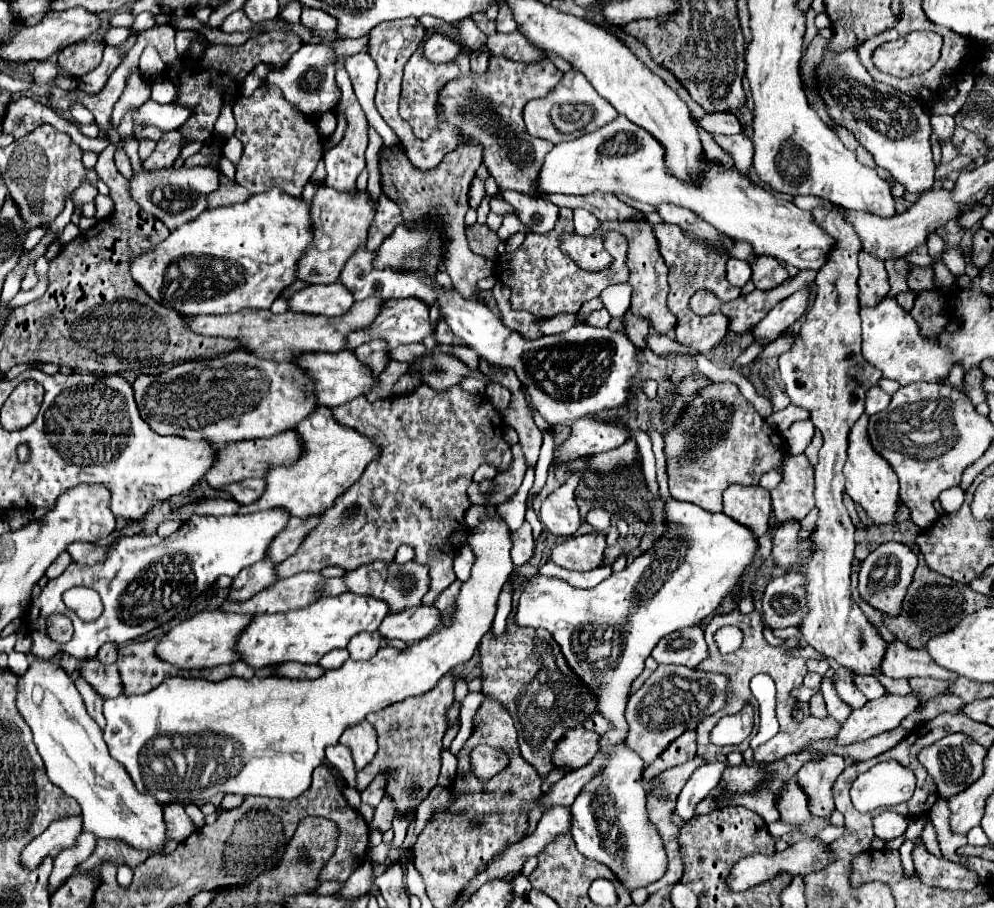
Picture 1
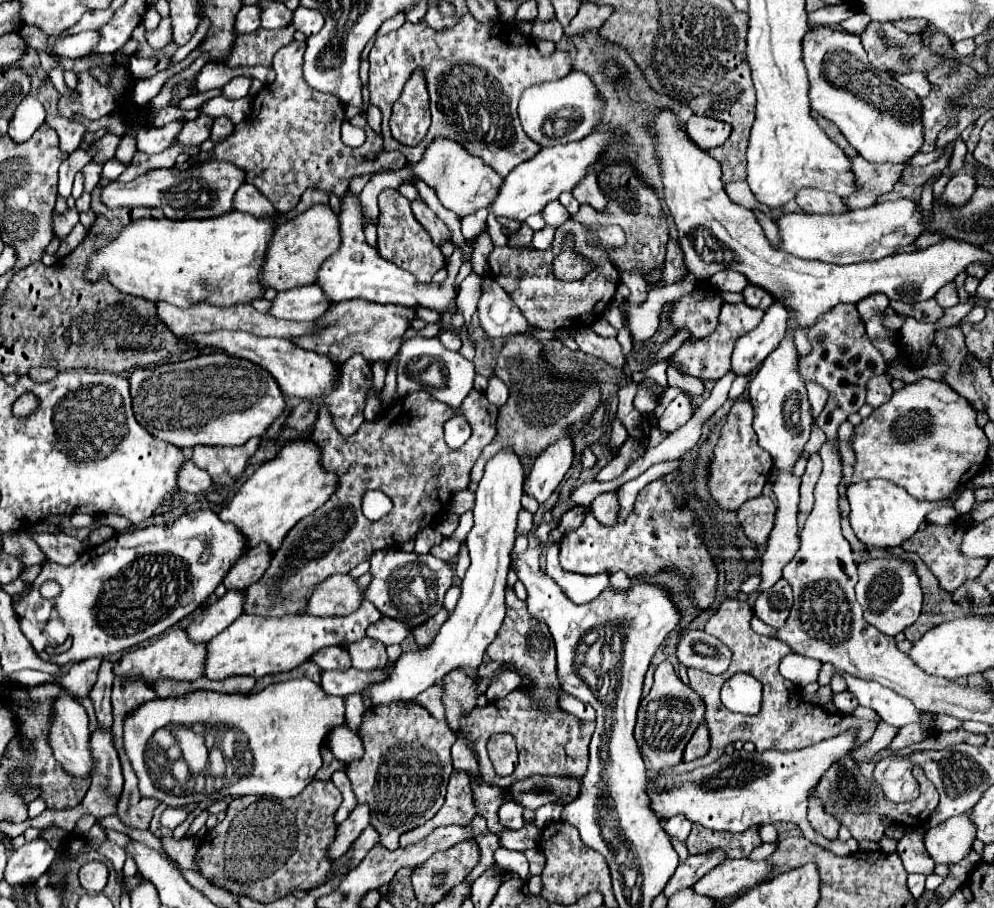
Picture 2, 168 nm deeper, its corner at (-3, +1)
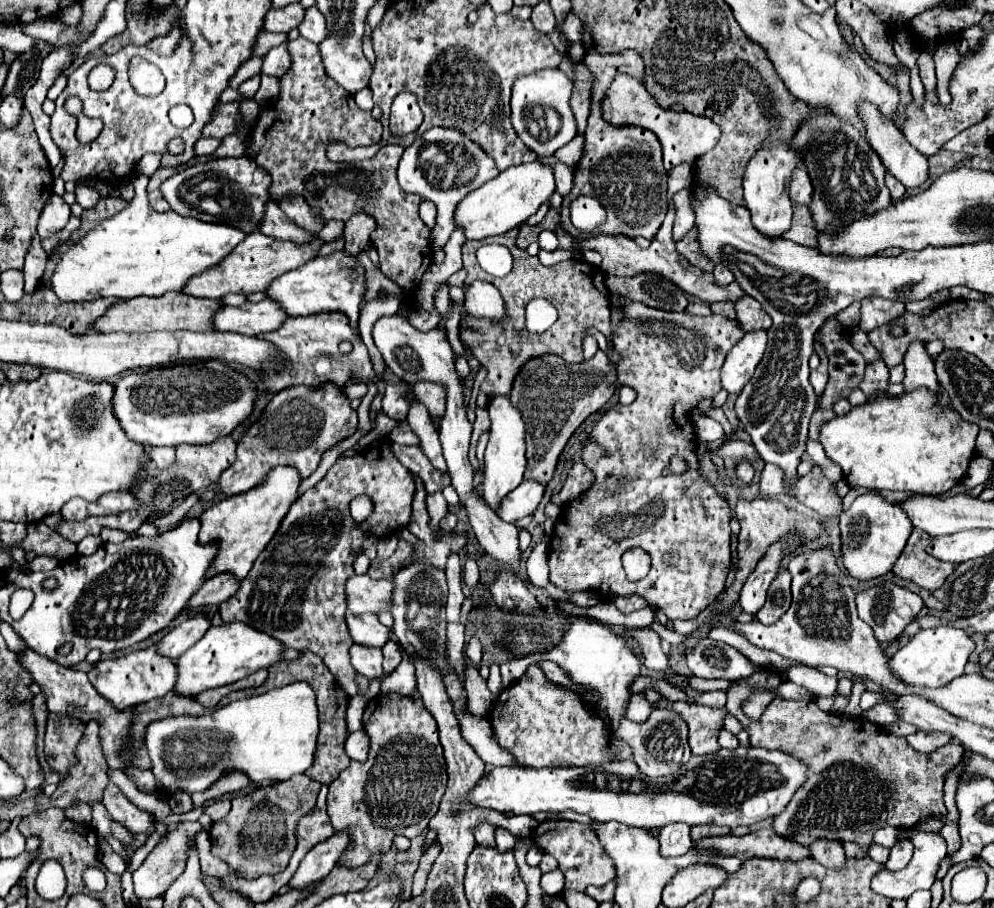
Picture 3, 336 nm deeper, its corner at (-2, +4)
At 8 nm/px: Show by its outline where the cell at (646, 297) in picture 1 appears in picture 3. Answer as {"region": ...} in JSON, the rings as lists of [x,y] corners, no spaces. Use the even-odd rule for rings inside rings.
{"region":[[[588,49],[584,61],[582,61],[594,81],[590,91],[590,115],[588,115],[588,127],[586,127],[586,147],[582,165],[578,165],[574,173],[574,189],[570,191],[570,197],[564,199],[562,205],[562,225],[564,229],[574,237],[590,237],[588,233],[582,233],[570,223],[570,203],[578,199],[580,195],[588,195],[600,201],[600,205],[608,213],[608,221],[598,229],[598,233],[606,235],[626,235],[626,237],[646,237],[652,239],[664,217],[666,217],[666,175],[668,171],[662,167],[662,145],[658,137],[642,127],[636,125],[610,125],[602,117],[602,99],[606,97],[612,79],[618,73],[628,73],[640,83],[644,83],[644,61],[638,51],[624,49],[620,53],[608,53],[602,55],[596,49]]]}

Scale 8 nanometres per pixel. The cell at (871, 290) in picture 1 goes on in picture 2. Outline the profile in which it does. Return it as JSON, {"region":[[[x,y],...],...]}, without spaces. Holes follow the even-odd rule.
{"region":[[[873,294],[873,296],[863,298],[863,300],[857,304],[857,310],[859,310],[861,320],[867,322],[871,316],[877,316],[879,312],[885,312],[887,306],[889,306],[887,296],[883,296],[883,294]]]}

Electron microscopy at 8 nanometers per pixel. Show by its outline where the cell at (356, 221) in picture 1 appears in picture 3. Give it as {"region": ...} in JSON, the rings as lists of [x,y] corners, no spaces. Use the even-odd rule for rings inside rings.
{"region":[[[254,231],[220,265],[216,265],[214,269],[208,269],[208,273],[194,277],[194,281],[188,281],[186,289],[182,291],[194,297],[208,297],[208,299],[222,299],[228,293],[250,295],[254,291],[268,289],[270,281],[312,261],[318,255],[322,245],[324,241],[318,235],[312,235],[312,239],[306,243],[294,243],[294,241],[276,241],[274,237]]]}

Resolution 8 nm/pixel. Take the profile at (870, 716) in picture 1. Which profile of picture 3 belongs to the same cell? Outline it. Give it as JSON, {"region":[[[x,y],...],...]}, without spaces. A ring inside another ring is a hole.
{"region":[[[760,747],[720,749],[716,753],[692,755],[674,775],[646,777],[634,761],[606,763],[594,767],[498,767],[484,775],[468,799],[478,807],[502,813],[562,813],[572,809],[594,821],[620,821],[626,825],[656,829],[668,823],[748,827],[776,817],[806,783],[808,765],[782,751]]]}

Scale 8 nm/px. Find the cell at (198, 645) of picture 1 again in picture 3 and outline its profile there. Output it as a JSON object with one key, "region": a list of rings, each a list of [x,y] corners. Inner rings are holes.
{"region":[[[156,643],[142,651],[134,651],[134,653],[116,657],[116,659],[98,661],[88,671],[88,679],[102,697],[110,699],[116,709],[124,711],[138,703],[144,703],[144,701],[150,701],[156,697],[164,697],[168,691],[172,691],[174,683],[178,679],[178,669],[174,665],[174,659],[158,653],[158,643]]]}

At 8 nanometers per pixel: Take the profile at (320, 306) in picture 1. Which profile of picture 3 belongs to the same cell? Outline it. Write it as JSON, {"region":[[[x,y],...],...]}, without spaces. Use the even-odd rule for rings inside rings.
{"region":[[[274,299],[260,303],[244,303],[240,307],[222,307],[214,325],[218,331],[236,331],[244,335],[262,335],[276,331],[286,321],[286,311]]]}

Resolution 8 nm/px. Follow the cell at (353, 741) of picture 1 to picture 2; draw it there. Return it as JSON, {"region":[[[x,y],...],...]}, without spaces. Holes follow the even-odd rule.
{"region":[[[351,694],[347,696],[345,700],[345,708],[347,708],[347,726],[353,730],[353,732],[359,732],[359,724],[363,720],[363,712],[365,712],[365,706],[361,702],[361,694]]]}

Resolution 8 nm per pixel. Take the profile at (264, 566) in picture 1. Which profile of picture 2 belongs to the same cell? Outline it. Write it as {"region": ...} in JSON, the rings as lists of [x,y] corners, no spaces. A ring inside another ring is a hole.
{"region":[[[243,590],[227,592],[223,598],[219,598],[215,604],[211,604],[193,618],[193,622],[185,628],[187,636],[195,644],[205,644],[211,640],[211,636],[223,632],[241,614],[243,614]]]}

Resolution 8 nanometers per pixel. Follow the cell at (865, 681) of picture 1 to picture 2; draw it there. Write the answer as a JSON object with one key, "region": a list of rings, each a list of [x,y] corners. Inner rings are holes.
{"region":[[[842,673],[847,684],[847,692],[851,692],[861,706],[873,708],[883,722],[891,726],[907,726],[911,722],[921,722],[923,712],[911,704],[911,700],[891,692],[889,688],[883,688],[879,682],[867,682],[867,680],[857,680],[855,676]]]}

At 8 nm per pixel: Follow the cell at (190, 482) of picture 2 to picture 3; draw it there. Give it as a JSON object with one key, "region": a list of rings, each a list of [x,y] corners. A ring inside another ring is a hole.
{"region":[[[150,447],[150,459],[160,469],[170,469],[176,461],[176,449],[174,447]]]}

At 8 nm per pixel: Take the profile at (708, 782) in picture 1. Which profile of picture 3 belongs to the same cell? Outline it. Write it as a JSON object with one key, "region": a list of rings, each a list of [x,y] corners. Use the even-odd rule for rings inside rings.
{"region":[[[670,823],[670,825],[664,825],[660,829],[658,841],[660,841],[662,855],[670,855],[670,857],[684,855],[692,847],[690,825],[686,825],[686,823]]]}

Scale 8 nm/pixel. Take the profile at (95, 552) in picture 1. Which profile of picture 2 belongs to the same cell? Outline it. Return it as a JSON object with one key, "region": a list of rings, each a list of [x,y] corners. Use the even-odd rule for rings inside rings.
{"region":[[[63,532],[57,534],[35,534],[35,542],[49,562],[73,564],[79,558],[79,540]]]}

